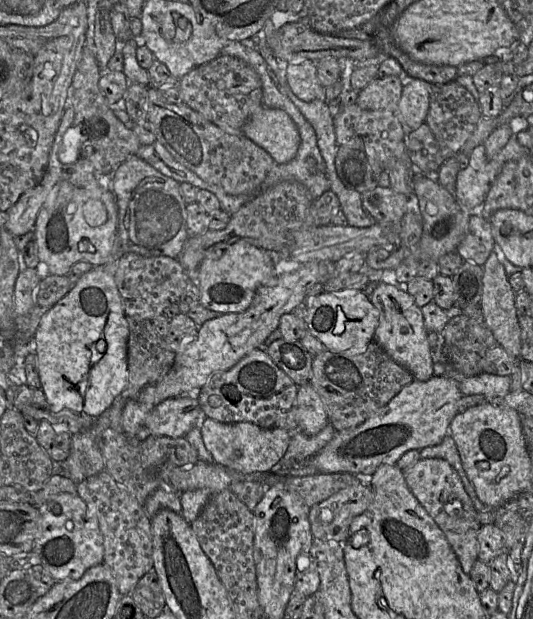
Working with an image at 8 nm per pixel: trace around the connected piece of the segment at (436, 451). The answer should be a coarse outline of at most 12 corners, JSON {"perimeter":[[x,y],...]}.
{"perimeter":[[448,434],[421,449],[421,459],[441,458],[460,476],[477,512],[491,510],[479,500],[464,471],[457,446]]}

